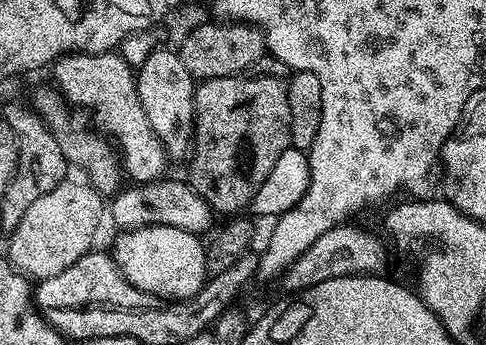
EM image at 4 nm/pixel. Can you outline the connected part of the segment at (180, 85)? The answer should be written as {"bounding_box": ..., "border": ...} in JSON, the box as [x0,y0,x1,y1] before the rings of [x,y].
{"bounding_box":[136,46,195,161],"border":[[[166,46],[154,50],[150,57],[136,69],[137,97],[151,122],[151,130],[163,142],[166,157],[170,161],[184,161],[193,146],[193,94],[195,81],[183,66],[180,55]]]}

